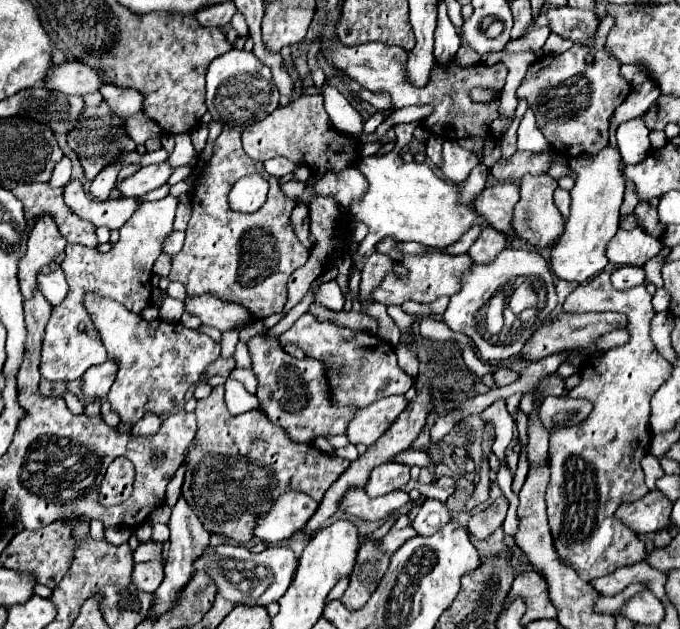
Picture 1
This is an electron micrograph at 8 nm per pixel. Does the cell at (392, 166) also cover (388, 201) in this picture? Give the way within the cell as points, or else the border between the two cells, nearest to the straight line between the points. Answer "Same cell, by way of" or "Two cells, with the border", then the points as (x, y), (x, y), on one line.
Same cell, by way of (394, 185)

